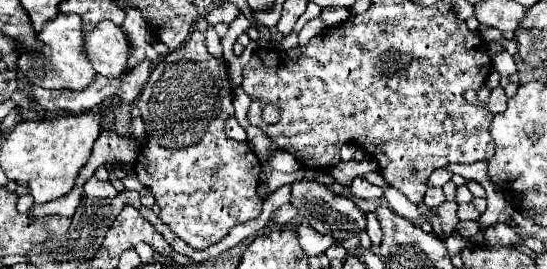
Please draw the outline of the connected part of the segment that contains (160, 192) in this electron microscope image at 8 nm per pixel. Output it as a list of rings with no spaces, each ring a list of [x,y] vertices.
[[[210,17],[200,19],[200,29],[195,28],[191,37],[166,59],[162,59],[148,83],[144,85],[138,109],[146,123],[146,141],[136,159],[134,171],[144,187],[148,187],[160,207],[158,217],[164,225],[170,227],[180,239],[184,239],[194,249],[206,249],[228,235],[228,231],[250,219],[256,219],[262,211],[262,199],[258,197],[258,181],[262,165],[248,143],[228,139],[224,133],[224,123],[234,115],[232,105],[232,87],[228,81],[228,71],[222,59],[208,55],[204,45],[204,31]]]

